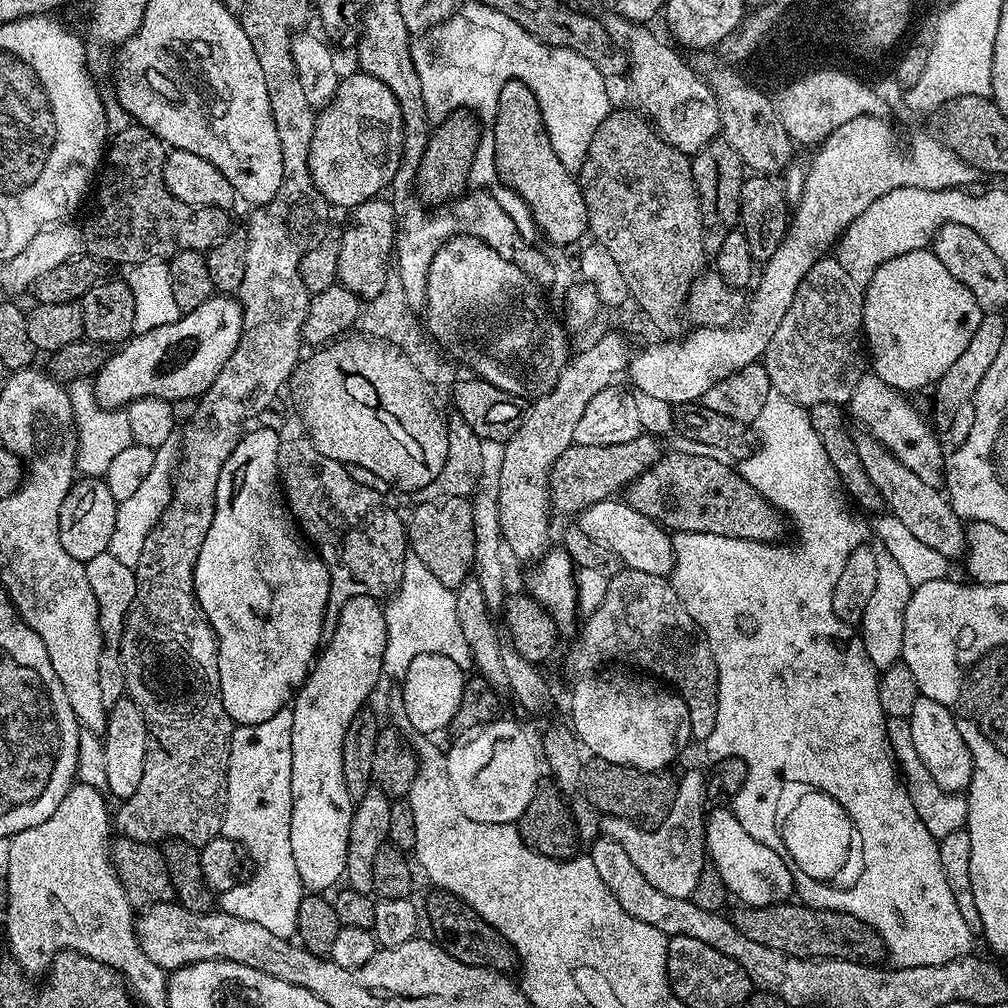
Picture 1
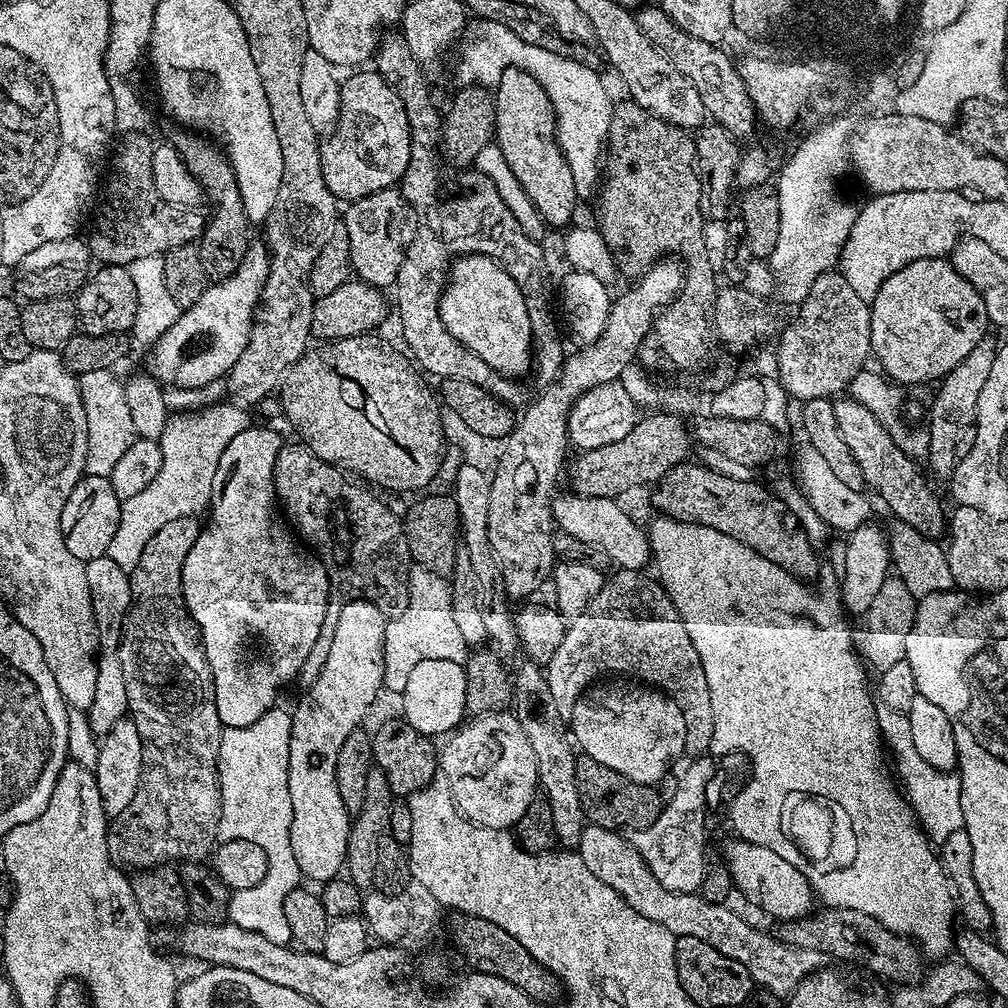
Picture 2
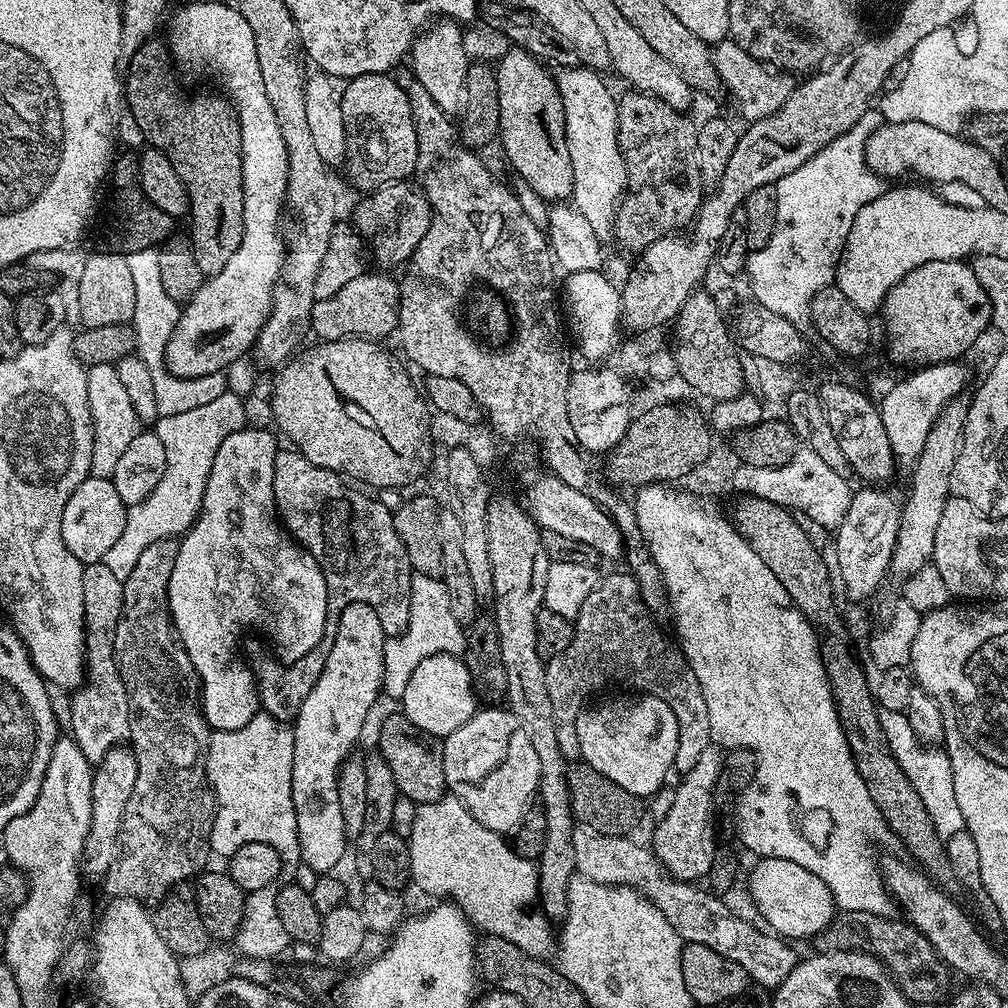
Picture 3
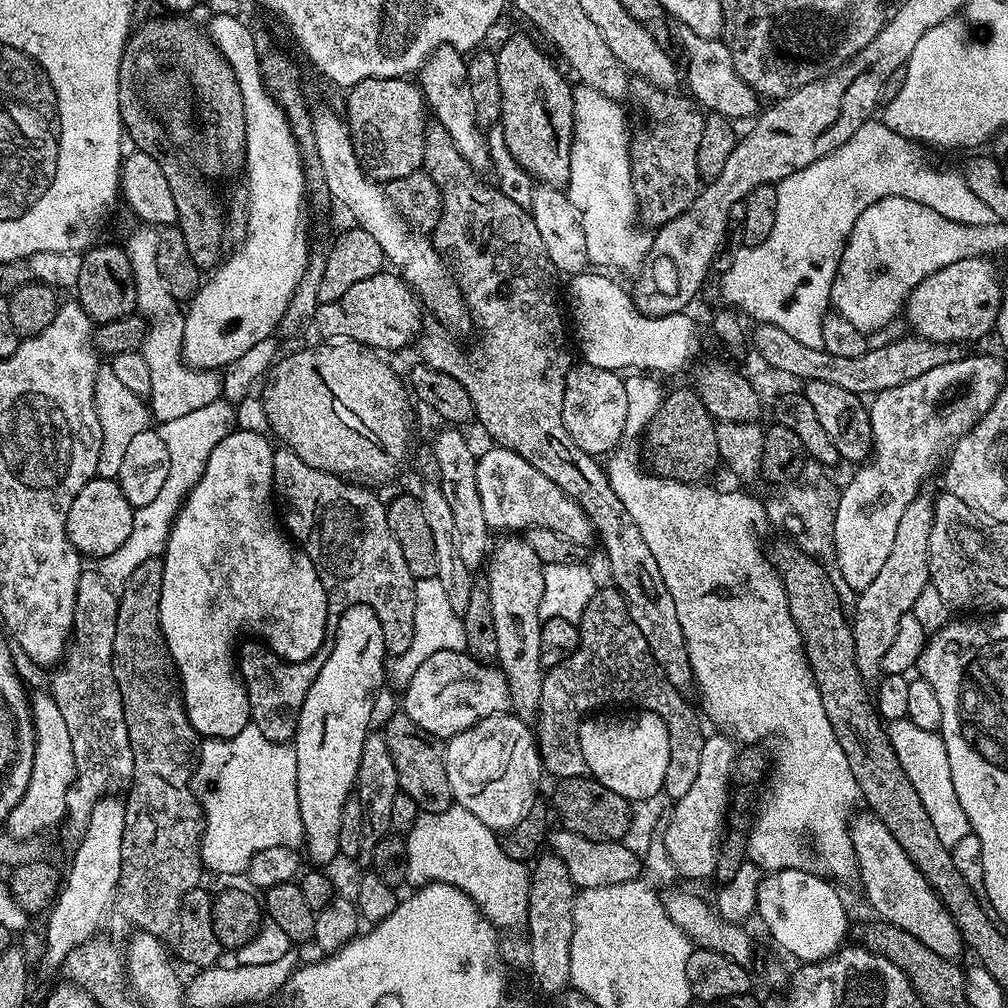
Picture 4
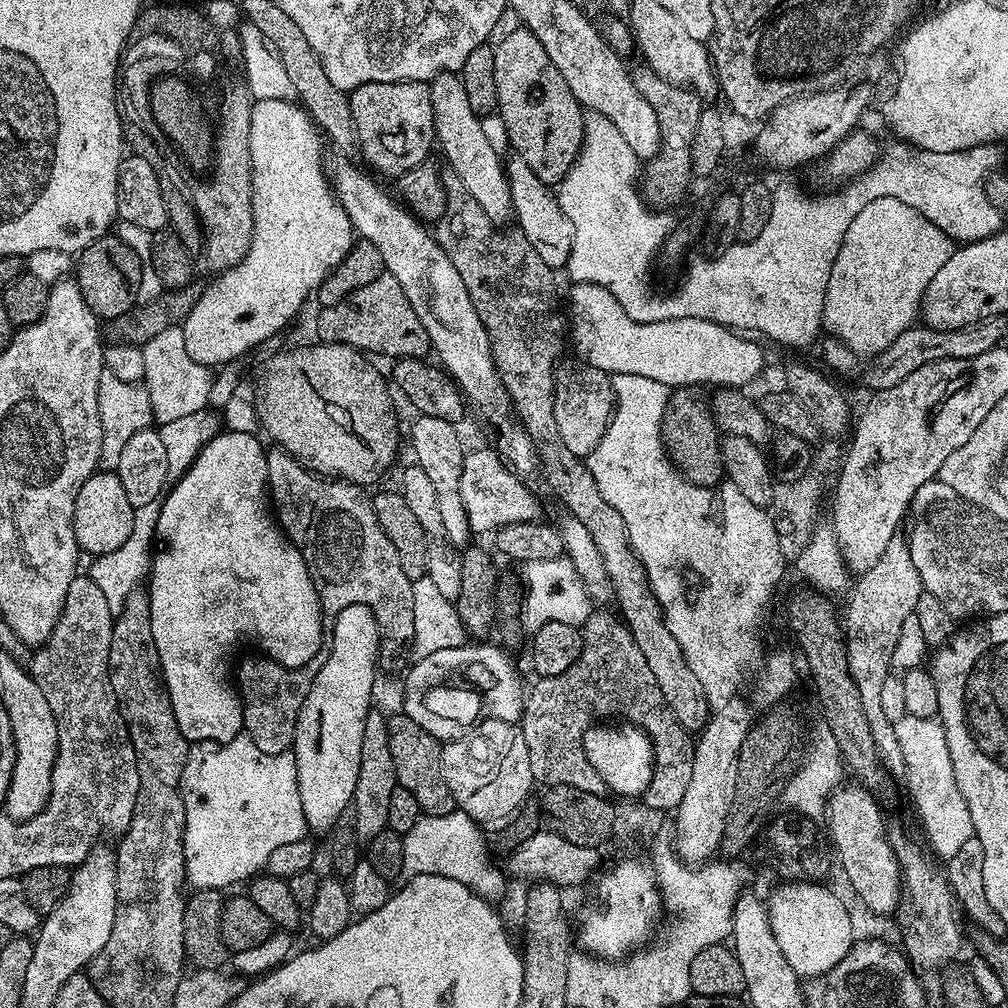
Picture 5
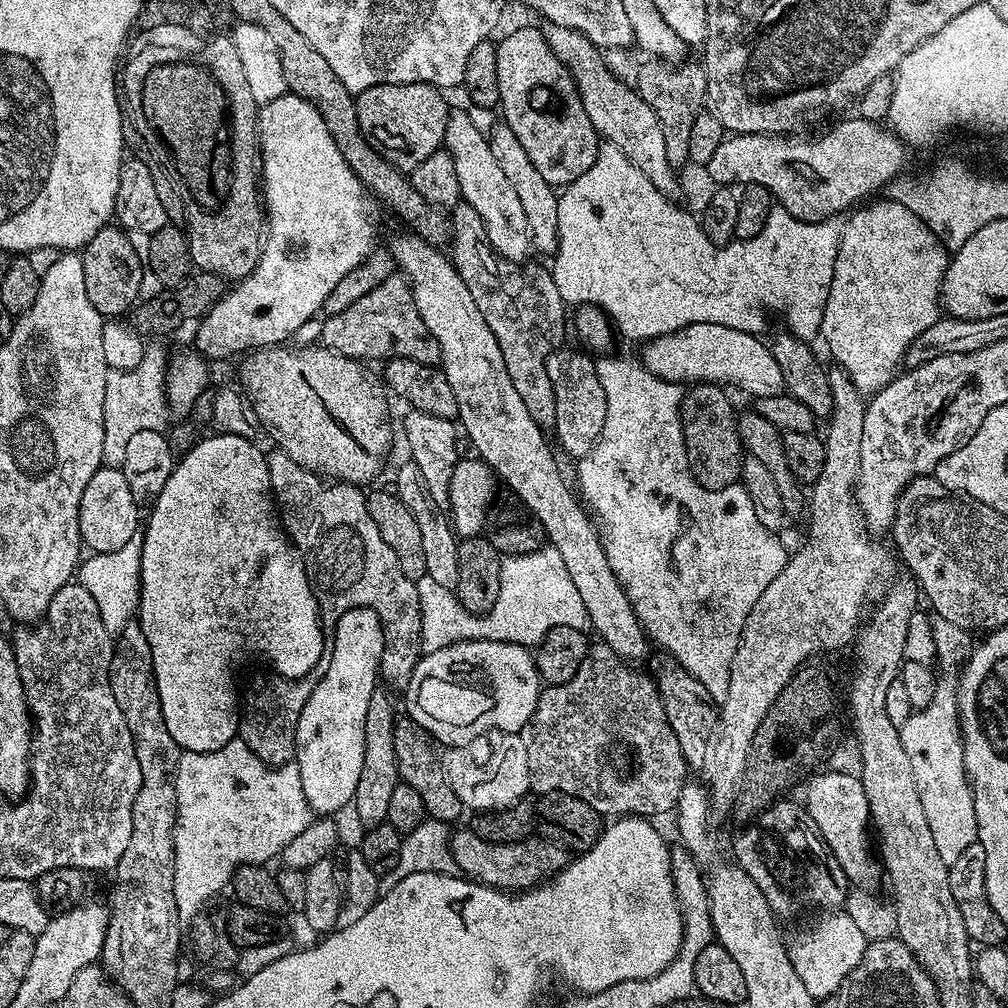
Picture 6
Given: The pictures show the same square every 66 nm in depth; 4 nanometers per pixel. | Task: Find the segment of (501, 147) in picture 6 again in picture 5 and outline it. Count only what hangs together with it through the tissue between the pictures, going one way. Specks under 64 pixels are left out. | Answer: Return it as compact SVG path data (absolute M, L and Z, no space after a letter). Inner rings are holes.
M513 155L511 159L512 161L507 161L506 171L514 220L520 223L519 231L527 237L534 250L538 250L538 255L542 257L542 262L546 262L546 266L553 270L563 269L568 263L572 249L572 226L560 209L557 193L544 184L542 178L538 178L538 174L534 174L534 170L530 170L530 166L526 166L520 156Z

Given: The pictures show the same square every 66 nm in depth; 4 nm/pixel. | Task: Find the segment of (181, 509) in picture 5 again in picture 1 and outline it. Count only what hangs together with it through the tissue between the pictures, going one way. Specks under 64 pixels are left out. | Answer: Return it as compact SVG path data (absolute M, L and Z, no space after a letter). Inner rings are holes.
M256 428L253 432L252 429L245 431L234 446L230 458L226 458L226 462L222 466L222 474L218 474L214 522L210 522L210 530L206 533L206 542L202 542L202 550L198 550L198 562L192 575L196 602L203 610L208 623L211 624L213 634L216 635L216 657L218 658L222 702L226 706L226 714L230 714L230 718L237 725L266 722L266 718L274 718L274 714L278 710L286 707L289 701L295 697L300 685L307 680L324 636L324 611L330 594L328 567L324 565L322 557L310 547L309 541L305 539L296 521L293 520L287 503L282 499L282 488L278 483L280 479L278 450L281 439L281 433L276 433L272 428Z

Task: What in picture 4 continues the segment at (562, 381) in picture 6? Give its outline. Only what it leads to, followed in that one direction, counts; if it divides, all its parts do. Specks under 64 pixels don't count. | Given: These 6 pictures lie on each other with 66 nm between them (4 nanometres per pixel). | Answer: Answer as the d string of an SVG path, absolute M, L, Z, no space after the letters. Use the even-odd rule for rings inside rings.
M583 362L573 363L572 369L566 374L562 394L562 422L579 448L597 458L611 453L623 441L620 439L625 439L627 413L626 390L620 372L602 370Z

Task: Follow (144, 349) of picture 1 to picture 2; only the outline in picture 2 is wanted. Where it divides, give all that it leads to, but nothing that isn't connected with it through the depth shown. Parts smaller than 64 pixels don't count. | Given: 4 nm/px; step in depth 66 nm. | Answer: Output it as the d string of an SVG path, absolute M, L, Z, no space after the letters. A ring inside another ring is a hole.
M249 243L242 266L230 278L209 283L208 289L194 306L183 309L180 317L151 345L146 372L161 386L195 390L215 380L224 380L229 370L242 358L246 342L250 342L252 318L268 277L267 247Z

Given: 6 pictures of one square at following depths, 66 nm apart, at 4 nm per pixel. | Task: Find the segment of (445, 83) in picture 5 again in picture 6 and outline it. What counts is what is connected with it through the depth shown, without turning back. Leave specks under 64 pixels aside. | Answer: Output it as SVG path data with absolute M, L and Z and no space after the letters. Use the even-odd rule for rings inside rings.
M449 111L446 130L444 131L443 151L454 158L454 174L458 174L458 186L463 203L474 206L486 226L486 234L492 243L492 249L505 260L523 261L522 258L530 252L530 237L528 235L528 223L526 214L522 211L522 202L518 198L518 193L514 191L514 186L510 186L510 178L502 171L502 166L494 159L494 154L488 145L489 137L483 132L470 117L464 112Z

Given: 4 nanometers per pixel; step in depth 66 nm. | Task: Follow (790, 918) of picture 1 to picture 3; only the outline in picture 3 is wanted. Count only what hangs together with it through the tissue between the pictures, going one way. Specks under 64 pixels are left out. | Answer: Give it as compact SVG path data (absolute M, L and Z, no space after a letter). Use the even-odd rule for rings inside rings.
M845 912L833 915L832 920L815 937L815 947L822 952L861 952L882 962L894 982L913 1005L936 1004L949 999L949 967L932 948L931 943L907 919L892 920L869 912Z

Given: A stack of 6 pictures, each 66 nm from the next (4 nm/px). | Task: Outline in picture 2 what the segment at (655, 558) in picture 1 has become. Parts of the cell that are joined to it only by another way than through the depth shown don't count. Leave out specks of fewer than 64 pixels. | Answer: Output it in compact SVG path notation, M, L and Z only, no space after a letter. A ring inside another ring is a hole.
M575 494L557 495L552 501L552 518L555 527L561 532L570 534L593 548L604 552L616 563L617 569L629 568L635 572L647 569L650 564L650 545L648 533L639 528L622 509L619 503L610 498L594 498Z

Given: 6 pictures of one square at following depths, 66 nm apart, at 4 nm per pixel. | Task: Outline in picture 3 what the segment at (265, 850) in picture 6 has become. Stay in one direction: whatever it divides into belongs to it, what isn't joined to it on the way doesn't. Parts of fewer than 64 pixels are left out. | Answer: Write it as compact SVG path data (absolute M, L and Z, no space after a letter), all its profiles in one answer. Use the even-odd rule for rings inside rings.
M257 711L246 726L225 732L213 731L208 738L208 755L204 757L204 774L216 799L216 817L212 827L211 851L244 850L247 844L265 844L278 857L285 869L300 868L298 822L292 797L292 771L294 770L294 734L285 721L276 720L269 712Z

